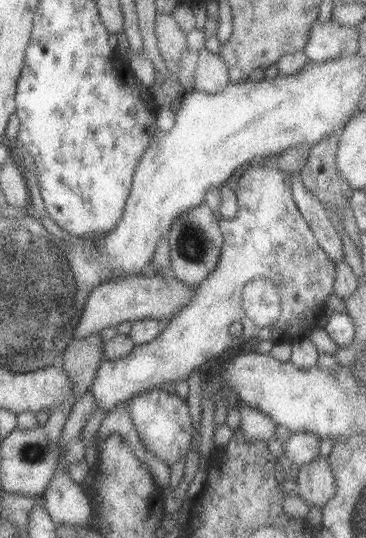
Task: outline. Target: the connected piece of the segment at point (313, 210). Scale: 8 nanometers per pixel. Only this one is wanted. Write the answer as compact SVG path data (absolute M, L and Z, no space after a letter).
M297 172L289 174L289 190L291 191L291 198L299 214L305 219L309 230L313 233L317 244L321 250L333 260L339 262L343 257L343 247L341 246L341 237L335 231L333 223L329 221L325 207L321 202L309 194L303 188L303 182Z

